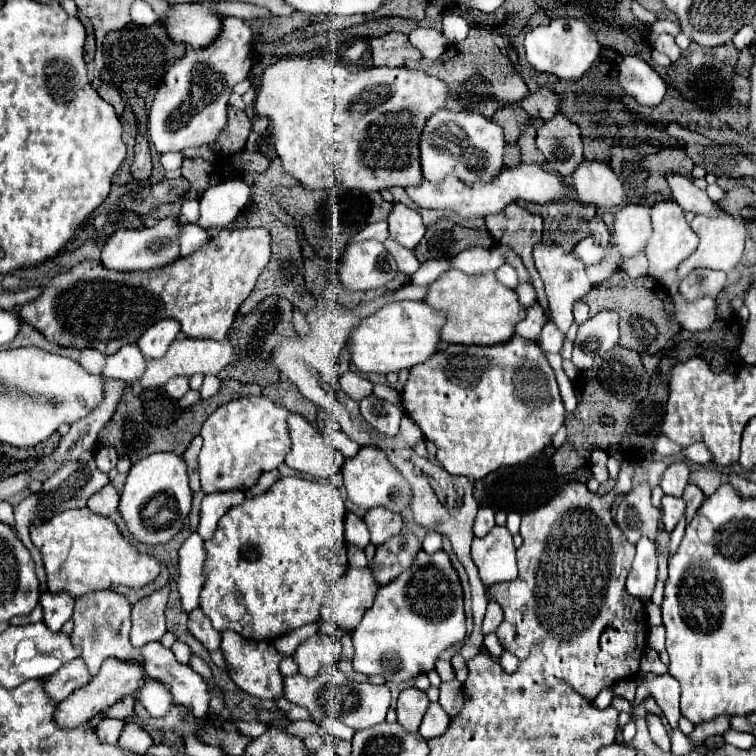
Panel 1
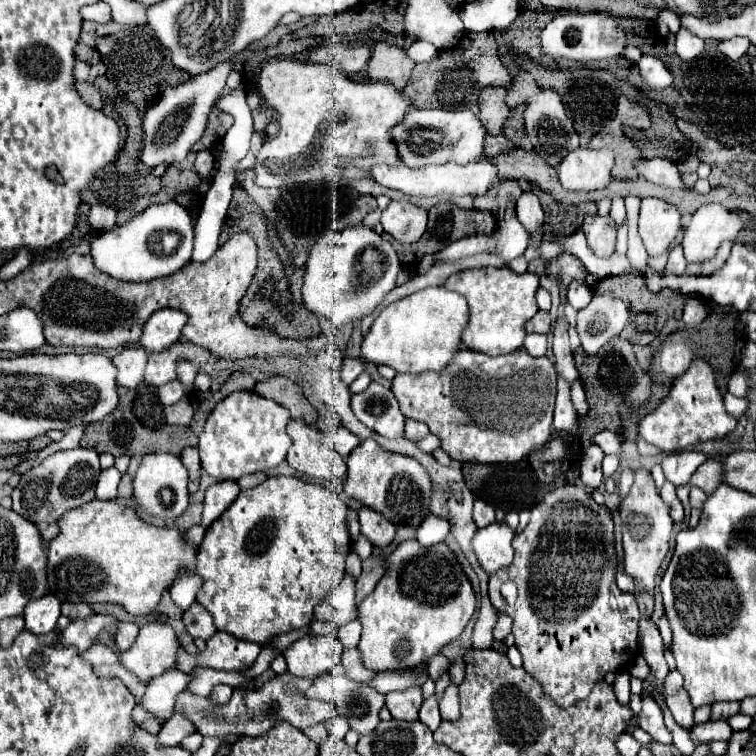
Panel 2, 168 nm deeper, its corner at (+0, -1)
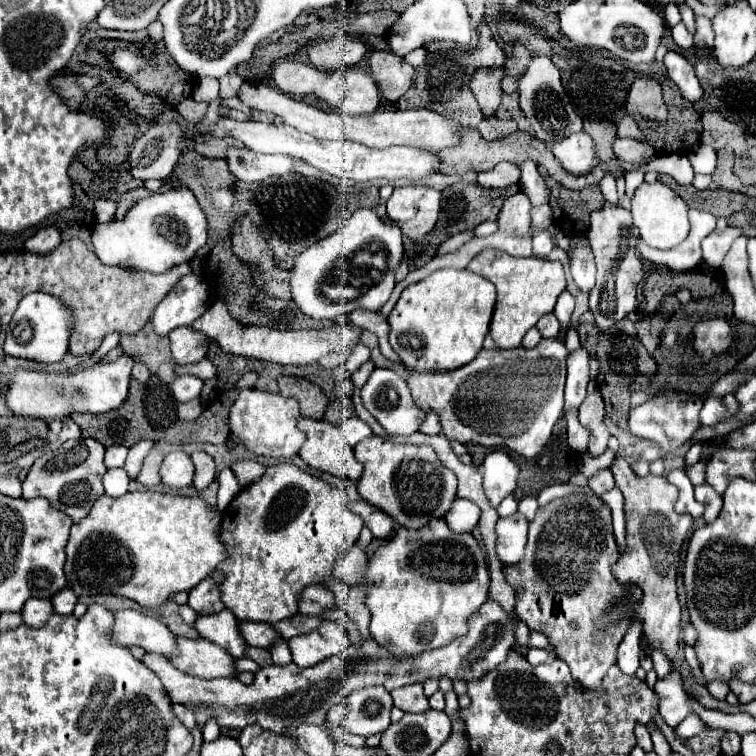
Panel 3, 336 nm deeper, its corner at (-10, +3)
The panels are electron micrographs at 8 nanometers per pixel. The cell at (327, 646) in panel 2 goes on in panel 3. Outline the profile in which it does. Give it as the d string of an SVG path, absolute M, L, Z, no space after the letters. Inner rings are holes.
M326 619L316 631L298 635L288 641L292 659L298 667L312 667L328 657L340 655L350 645L346 629L332 619Z

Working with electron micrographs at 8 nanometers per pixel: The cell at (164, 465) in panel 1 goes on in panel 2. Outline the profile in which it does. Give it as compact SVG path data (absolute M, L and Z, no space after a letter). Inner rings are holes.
M150 453L150 455L144 457L144 461L140 463L138 473L134 477L134 497L148 513L152 513L156 517L164 517L164 519L174 519L174 517L182 515L184 509L188 507L186 483L188 483L188 473L186 473L186 469L182 467L182 463L180 463L180 459L176 455L170 455L170 453ZM162 489L170 489L174 493L174 499L172 499L170 507L164 505L164 501L160 497Z

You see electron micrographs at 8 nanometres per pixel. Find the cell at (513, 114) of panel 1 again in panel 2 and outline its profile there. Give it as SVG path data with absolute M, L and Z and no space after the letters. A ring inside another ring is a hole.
M484 87L478 95L478 105L480 105L478 119L486 127L488 135L500 135L502 123L510 115L510 109L504 103L504 95L506 89L502 87Z

